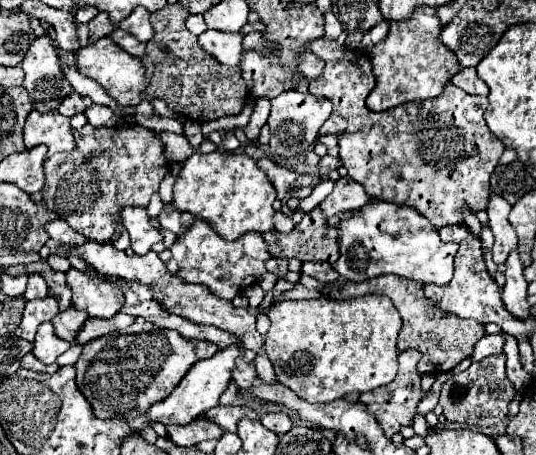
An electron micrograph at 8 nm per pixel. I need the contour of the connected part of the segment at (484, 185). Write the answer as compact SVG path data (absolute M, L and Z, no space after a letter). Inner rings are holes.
M317 38L305 44L305 50L319 56L325 62L323 74L309 80L309 90L313 94L319 94L323 98L329 98L333 104L333 112L327 118L327 122L321 128L321 134L339 134L339 158L343 166L349 172L349 178L359 182L367 194L395 202L395 204L407 204L417 208L425 218L431 220L433 226L443 228L447 224L459 224L463 222L459 216L459 208L463 204L469 204L473 212L483 210L487 206L491 188L489 178L493 174L493 168L503 154L505 146L501 140L497 140L485 120L483 112L489 106L487 96L469 96L461 88L455 88L451 82L443 90L441 96L431 100L415 100L411 104L399 104L399 108L387 110L387 112L371 112L365 106L365 100L369 92L375 88L375 76L371 64L363 64L359 54L337 46L337 42L329 42L325 38ZM469 150L473 150L473 156L465 156Z

